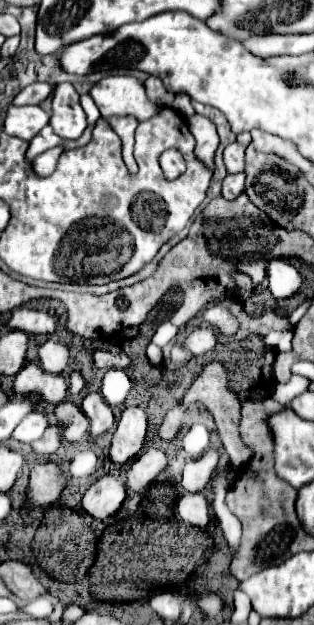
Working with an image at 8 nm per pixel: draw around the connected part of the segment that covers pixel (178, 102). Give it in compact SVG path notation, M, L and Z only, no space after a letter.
M180 94L180 96L174 100L172 106L174 106L176 112L182 112L182 116L190 116L190 114L194 114L194 108L192 108L188 96L182 96L182 94Z

